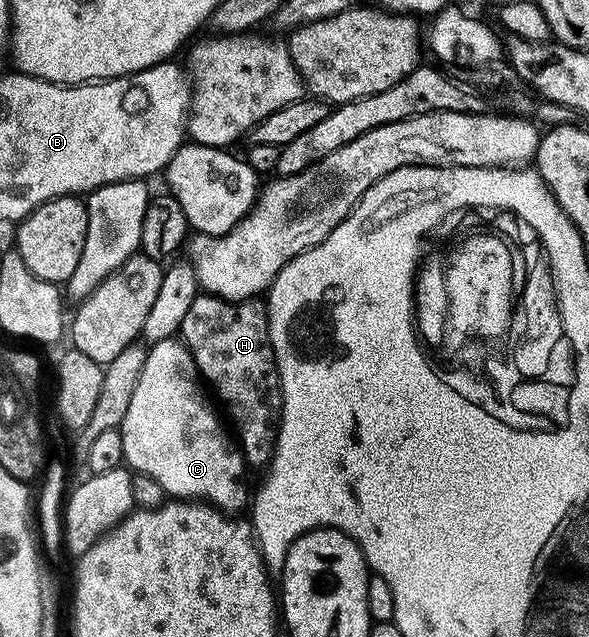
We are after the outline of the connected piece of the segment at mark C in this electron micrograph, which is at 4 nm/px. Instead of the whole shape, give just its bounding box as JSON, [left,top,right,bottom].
[118,338,249,514]

